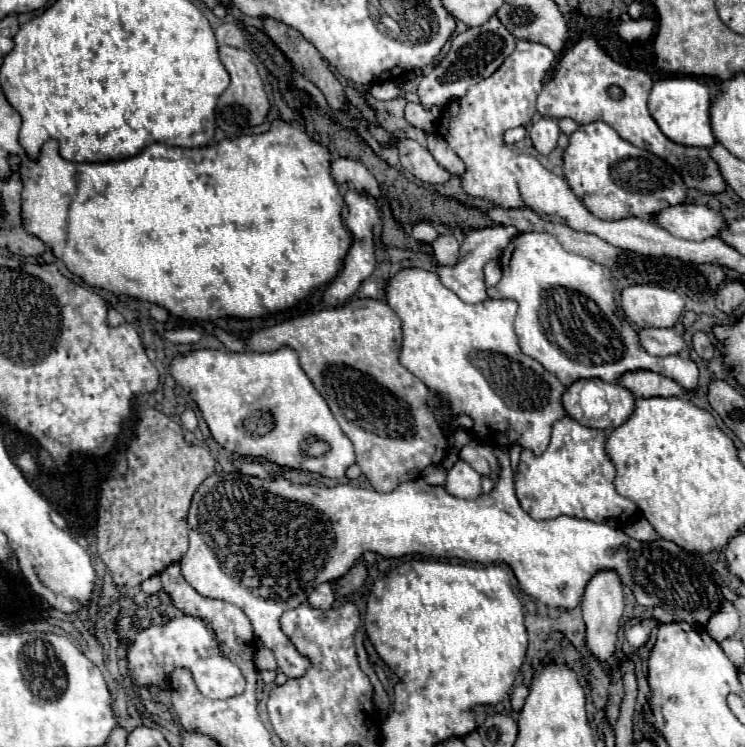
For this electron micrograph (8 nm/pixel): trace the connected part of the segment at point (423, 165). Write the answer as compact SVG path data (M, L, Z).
M409 138L397 140L397 150L403 168L409 170L419 180L429 184L445 184L449 180L451 174L445 168L441 168L431 156L431 152L427 148L421 148L415 140Z

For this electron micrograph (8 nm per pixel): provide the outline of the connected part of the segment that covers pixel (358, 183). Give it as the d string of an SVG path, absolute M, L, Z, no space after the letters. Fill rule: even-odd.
M339 158L335 162L331 162L331 176L335 178L337 184L343 182L351 182L359 192L377 198L381 194L381 188L377 184L377 180L373 178L373 174L359 162L355 160L347 160L347 158Z

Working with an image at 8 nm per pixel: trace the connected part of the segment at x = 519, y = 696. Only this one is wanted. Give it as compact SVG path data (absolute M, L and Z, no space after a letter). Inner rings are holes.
M524 684L515 688L511 695L511 706L516 712L520 711L525 703L525 699L529 694L529 687Z

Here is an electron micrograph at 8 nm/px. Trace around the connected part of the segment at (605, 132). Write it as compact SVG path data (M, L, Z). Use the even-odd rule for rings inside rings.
M601 120L581 124L569 136L569 144L563 152L563 176L569 184L569 188L585 204L585 208L593 216L607 220L607 222L621 220L621 218L643 218L643 220L653 222L659 212L663 212L669 206L683 204L687 198L687 186L685 186L683 178L679 176L679 172L671 164L667 164L663 158L651 154L649 150L637 148L637 146L629 144L627 140L619 138L617 132Z

